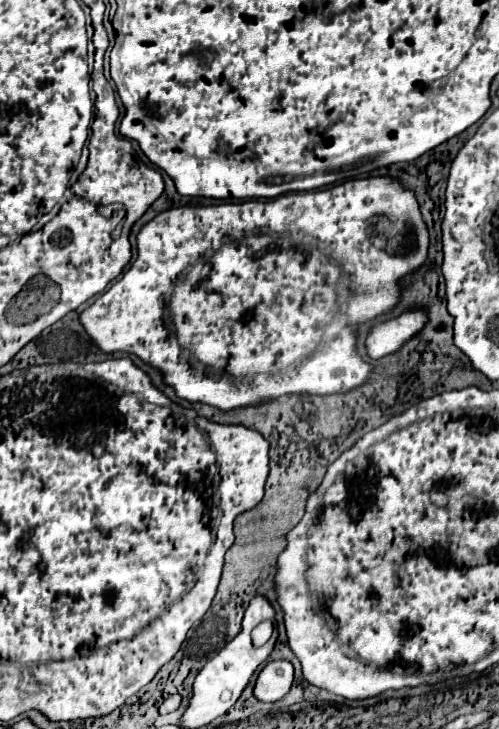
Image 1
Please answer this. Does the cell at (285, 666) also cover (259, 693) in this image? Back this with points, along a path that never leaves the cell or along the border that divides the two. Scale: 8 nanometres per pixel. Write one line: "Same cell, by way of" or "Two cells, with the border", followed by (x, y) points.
Same cell, by way of (285, 681)

